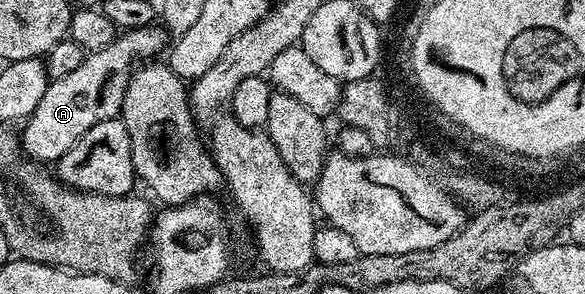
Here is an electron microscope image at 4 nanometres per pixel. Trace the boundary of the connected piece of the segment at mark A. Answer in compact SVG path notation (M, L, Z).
M160 26L121 31L104 49L88 52L82 66L66 74L66 78L51 81L34 114L23 121L24 133L21 131L18 136L23 155L37 162L55 162L66 154L66 150L70 150L70 146L74 146L74 142L78 142L82 134L86 134L86 130L90 130L90 126L117 119L128 80L138 62L159 57L156 55L165 51L168 39L169 33Z

